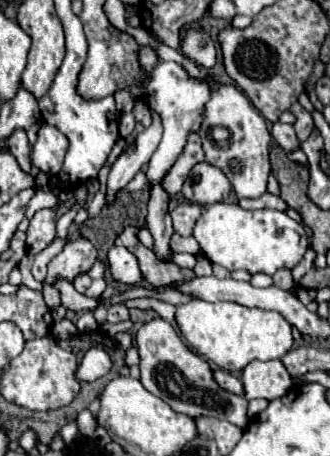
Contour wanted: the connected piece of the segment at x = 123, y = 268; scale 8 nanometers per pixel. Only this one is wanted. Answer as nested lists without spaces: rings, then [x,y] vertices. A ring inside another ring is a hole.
[[[113,246],[109,250],[107,264],[109,264],[113,278],[123,284],[137,284],[143,278],[139,264],[137,264],[137,258],[123,246]]]

